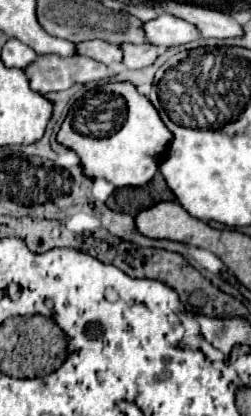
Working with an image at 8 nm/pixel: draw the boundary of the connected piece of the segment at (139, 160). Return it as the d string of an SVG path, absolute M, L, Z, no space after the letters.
M108 82L84 92L68 110L56 140L74 150L88 178L104 178L116 188L142 186L158 170L158 156L172 140L156 108L132 82Z

